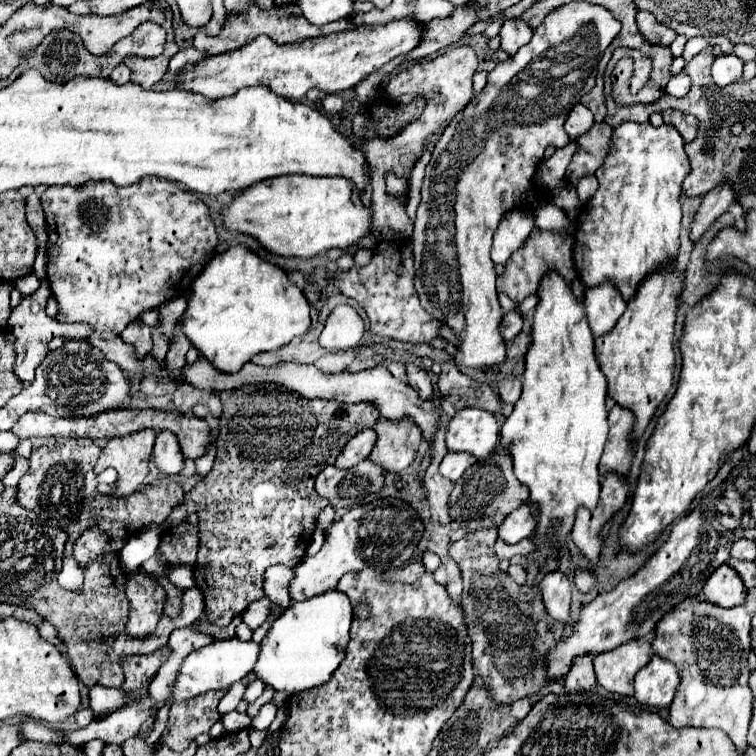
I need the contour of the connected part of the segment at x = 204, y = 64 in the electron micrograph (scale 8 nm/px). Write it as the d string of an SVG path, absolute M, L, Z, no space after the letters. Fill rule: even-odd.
M412 17L396 19L384 25L360 25L350 31L330 33L320 39L304 39L288 45L280 45L262 35L242 49L206 57L196 65L188 65L178 87L200 93L208 99L234 95L238 89L256 85L260 81L264 81L274 93L290 101L302 99L312 87L318 87L322 93L338 93L344 89L352 89L360 79L380 69L394 57L406 55L416 49L416 45L420 45L422 41L422 35L424 25Z

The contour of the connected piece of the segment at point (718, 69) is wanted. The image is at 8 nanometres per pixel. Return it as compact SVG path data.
M718 55L712 65L712 79L716 85L726 87L734 81L740 81L742 71L744 71L744 59L736 55Z

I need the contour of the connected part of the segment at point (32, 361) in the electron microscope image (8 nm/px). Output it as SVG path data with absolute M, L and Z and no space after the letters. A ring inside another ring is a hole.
M34 295L22 297L18 307L12 309L10 319L8 319L8 329L10 333L16 337L16 375L22 379L22 383L30 383L34 379L34 369L40 365L40 361L44 359L44 355L48 353L46 343L52 337L68 337L68 339L84 339L88 337L88 333L92 333L94 329L88 329L88 325L80 325L80 323L60 323L58 319L52 319L46 315L46 311L42 309L42 305L36 301Z

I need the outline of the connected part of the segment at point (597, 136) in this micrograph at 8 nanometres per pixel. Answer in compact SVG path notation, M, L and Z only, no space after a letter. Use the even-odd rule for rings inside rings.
M594 123L592 129L588 129L588 133L580 135L580 139L576 139L578 149L566 169L566 181L576 185L576 181L582 175L594 173L606 153L608 153L608 145L610 145L610 135L612 135L612 127L608 123Z

